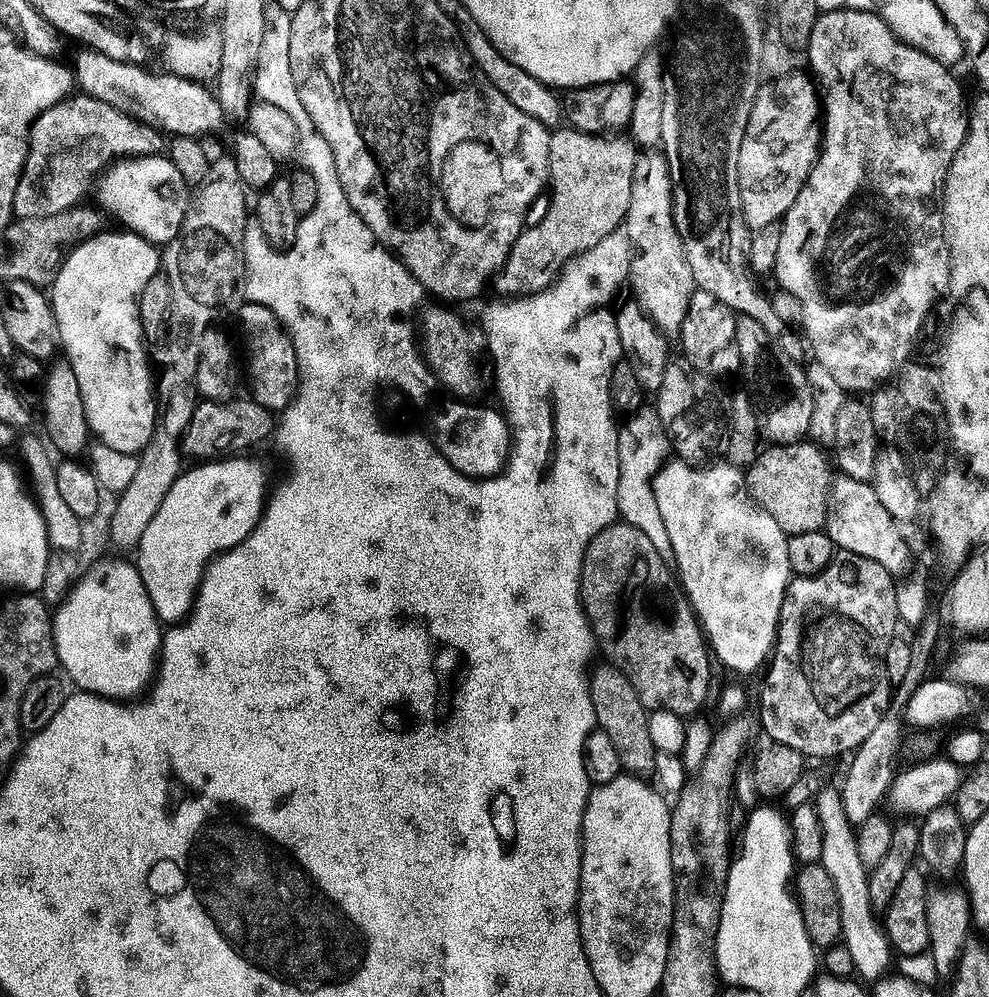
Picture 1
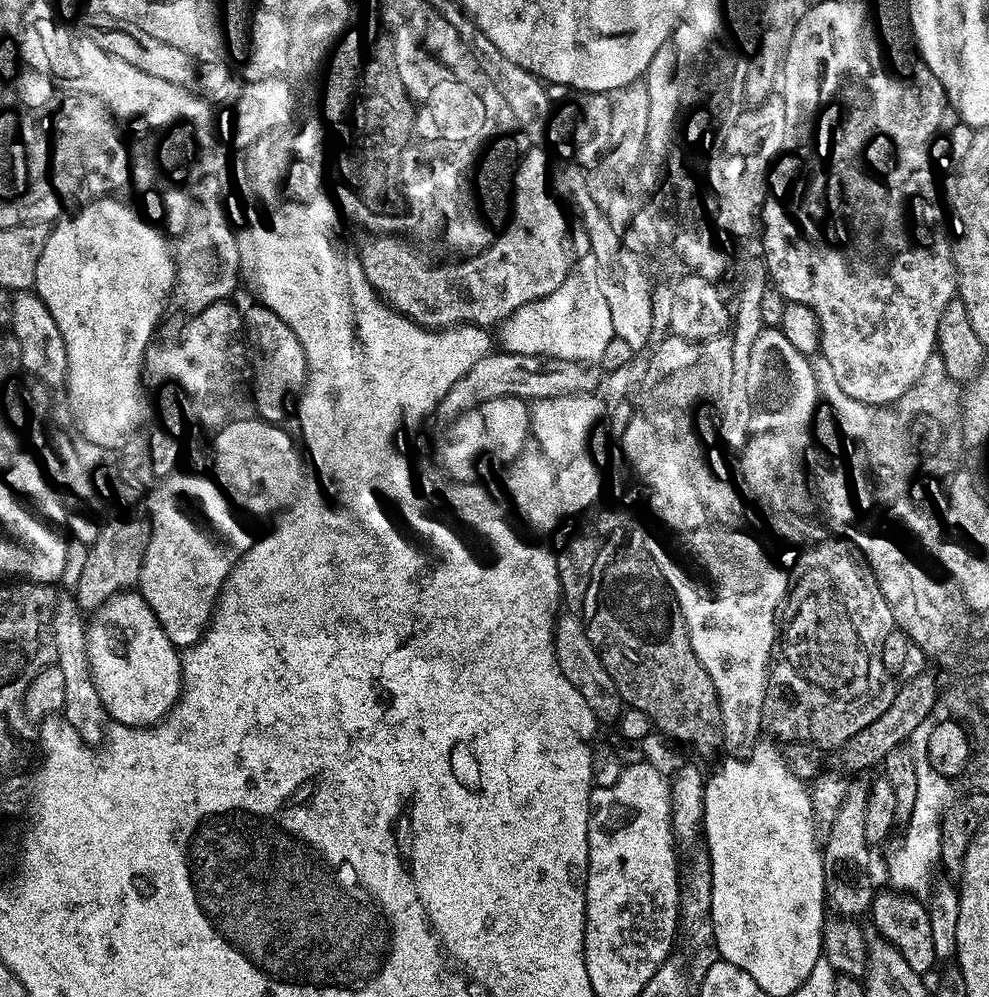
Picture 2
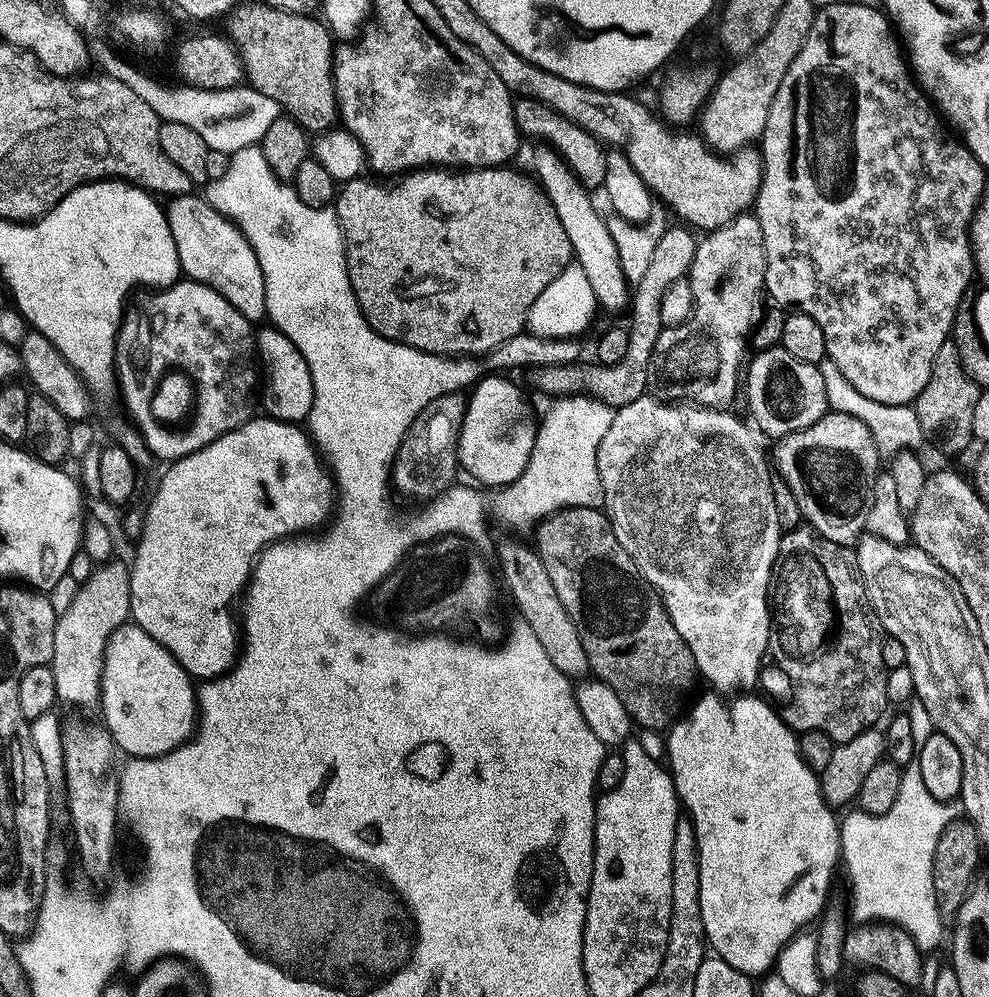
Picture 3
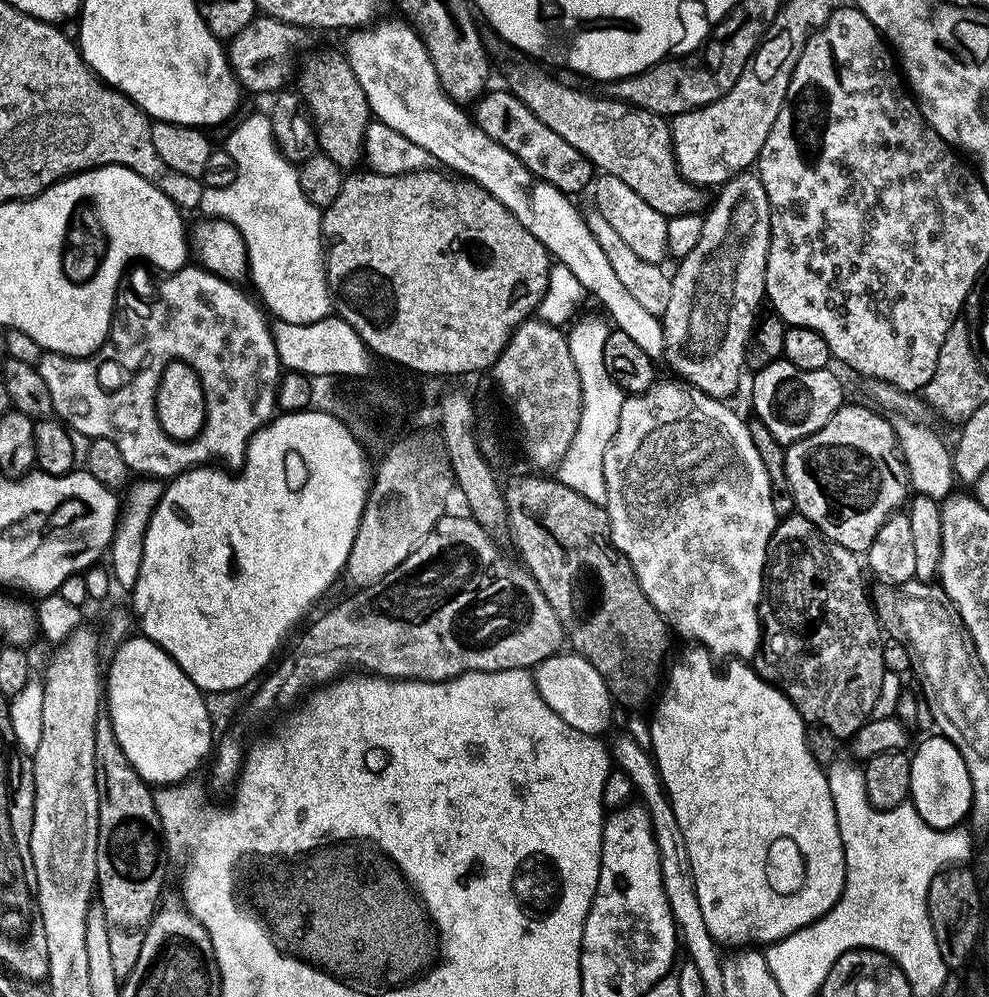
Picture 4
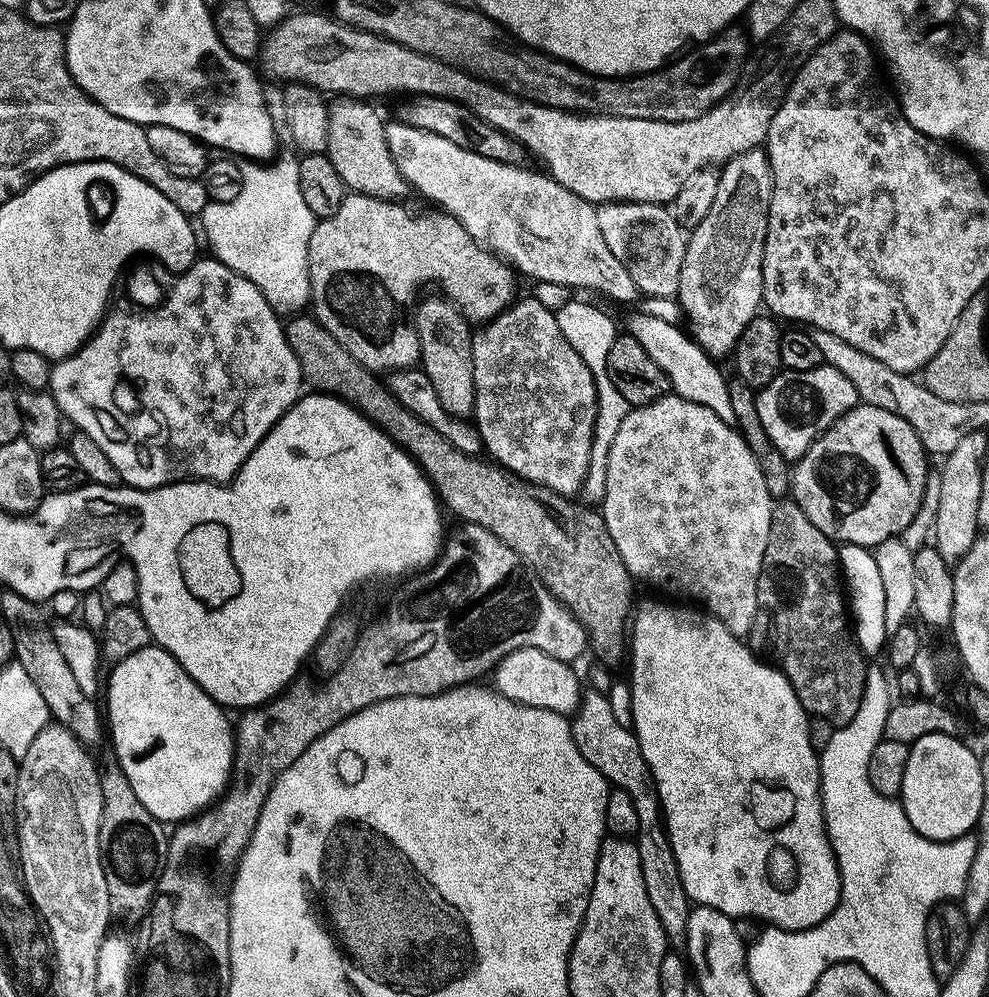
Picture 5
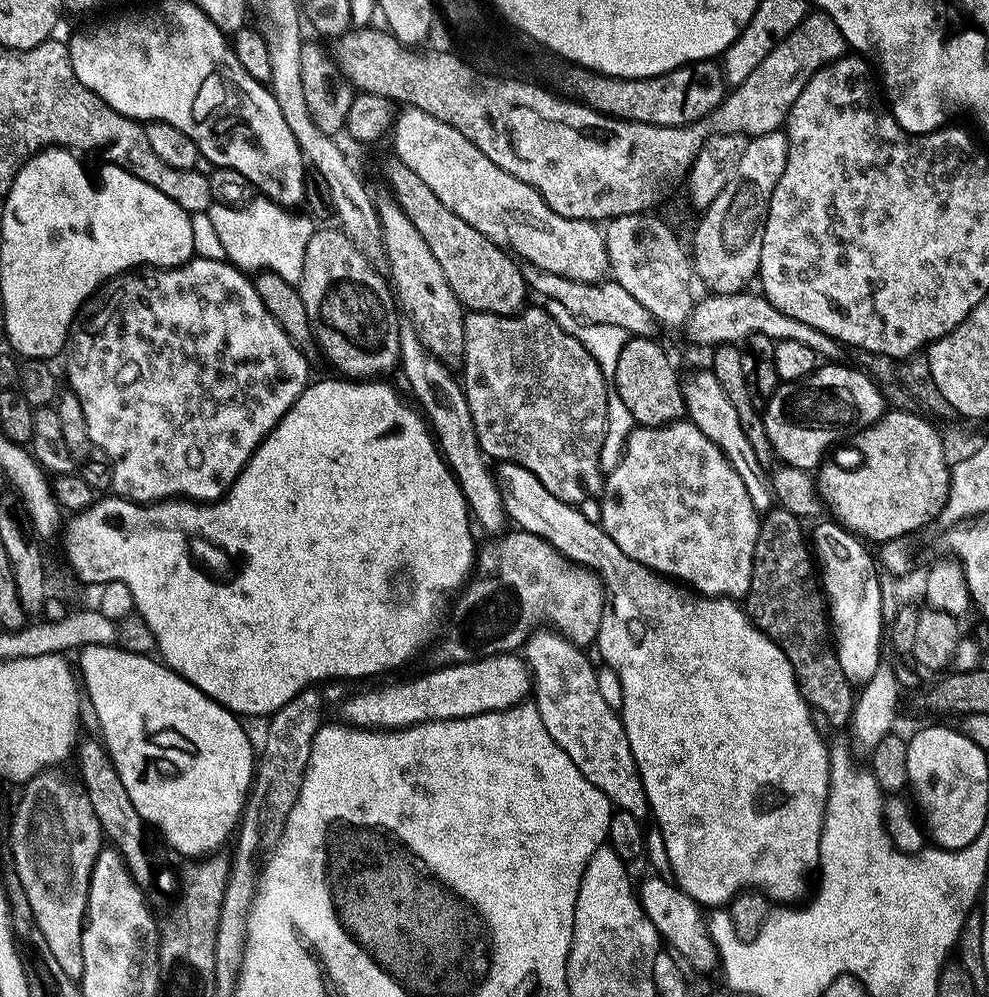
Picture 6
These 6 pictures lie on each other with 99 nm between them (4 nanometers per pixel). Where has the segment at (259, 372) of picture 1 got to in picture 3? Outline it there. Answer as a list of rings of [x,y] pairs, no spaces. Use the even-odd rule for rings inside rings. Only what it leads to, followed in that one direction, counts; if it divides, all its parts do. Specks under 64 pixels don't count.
[[[264,326],[256,336],[256,350],[262,365],[262,408],[266,410],[265,415],[284,424],[299,425],[307,421],[314,406],[314,378],[298,346],[294,346],[294,342],[274,326]]]

